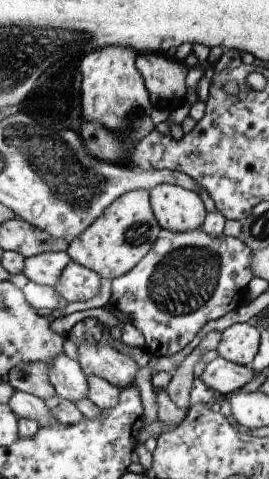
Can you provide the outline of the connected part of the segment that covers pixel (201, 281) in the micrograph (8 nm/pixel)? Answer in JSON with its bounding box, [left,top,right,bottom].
[110,228,253,356]

